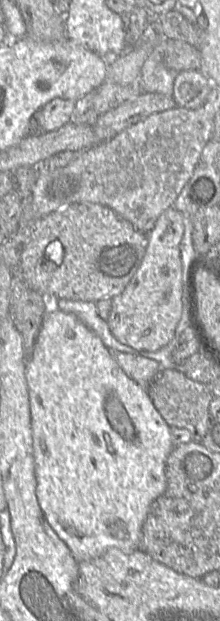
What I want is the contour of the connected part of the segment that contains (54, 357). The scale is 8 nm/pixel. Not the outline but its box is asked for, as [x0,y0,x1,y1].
[25,306,174,562]

